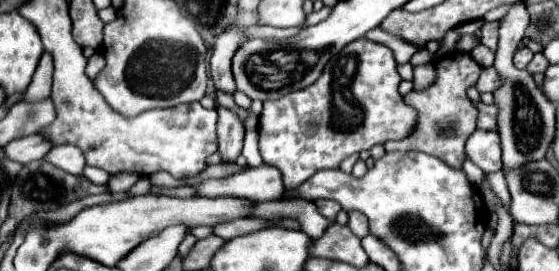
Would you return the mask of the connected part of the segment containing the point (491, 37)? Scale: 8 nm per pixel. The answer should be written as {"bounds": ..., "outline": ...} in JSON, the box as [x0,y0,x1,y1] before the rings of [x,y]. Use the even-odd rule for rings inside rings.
{"bounds":[481,21,501,51],"outline":[[[491,21],[491,23],[485,23],[481,29],[481,43],[493,51],[497,51],[497,29],[499,29],[499,25],[501,25],[501,21]]]}

